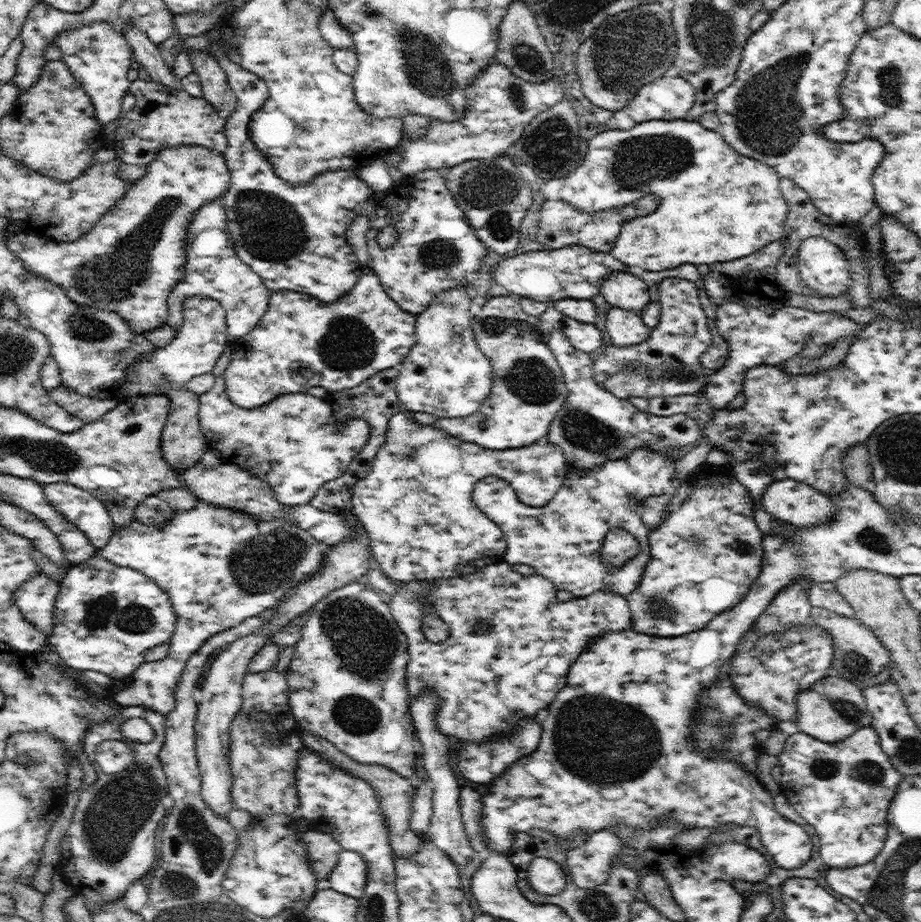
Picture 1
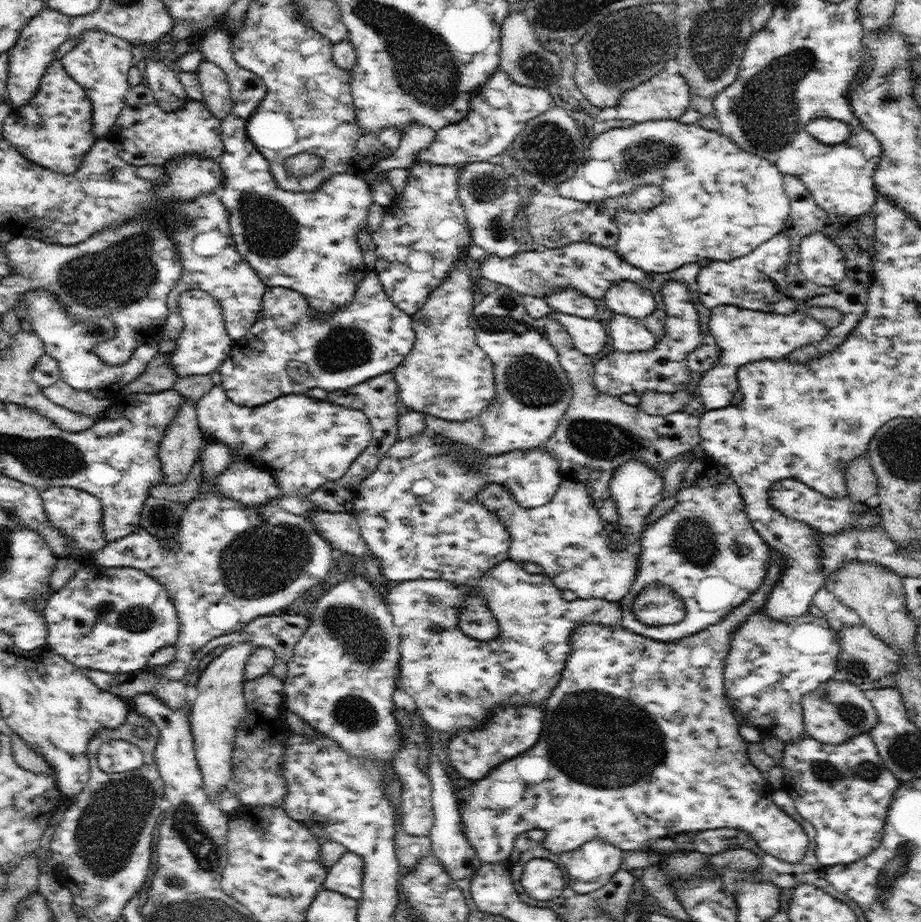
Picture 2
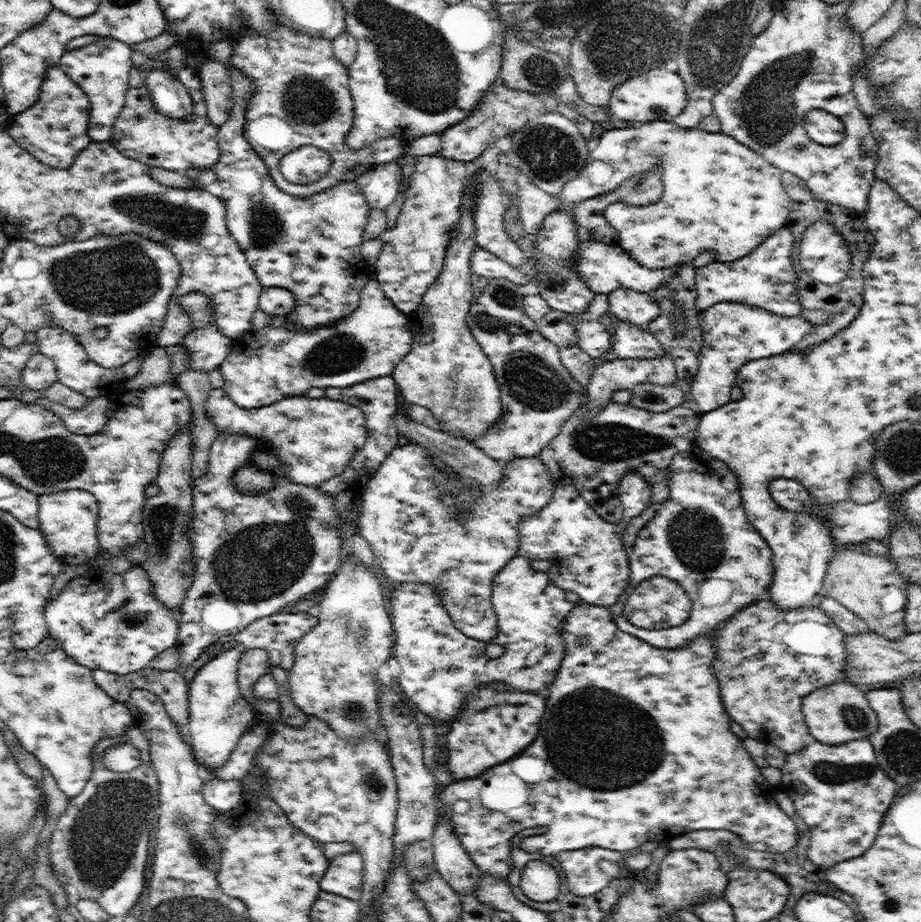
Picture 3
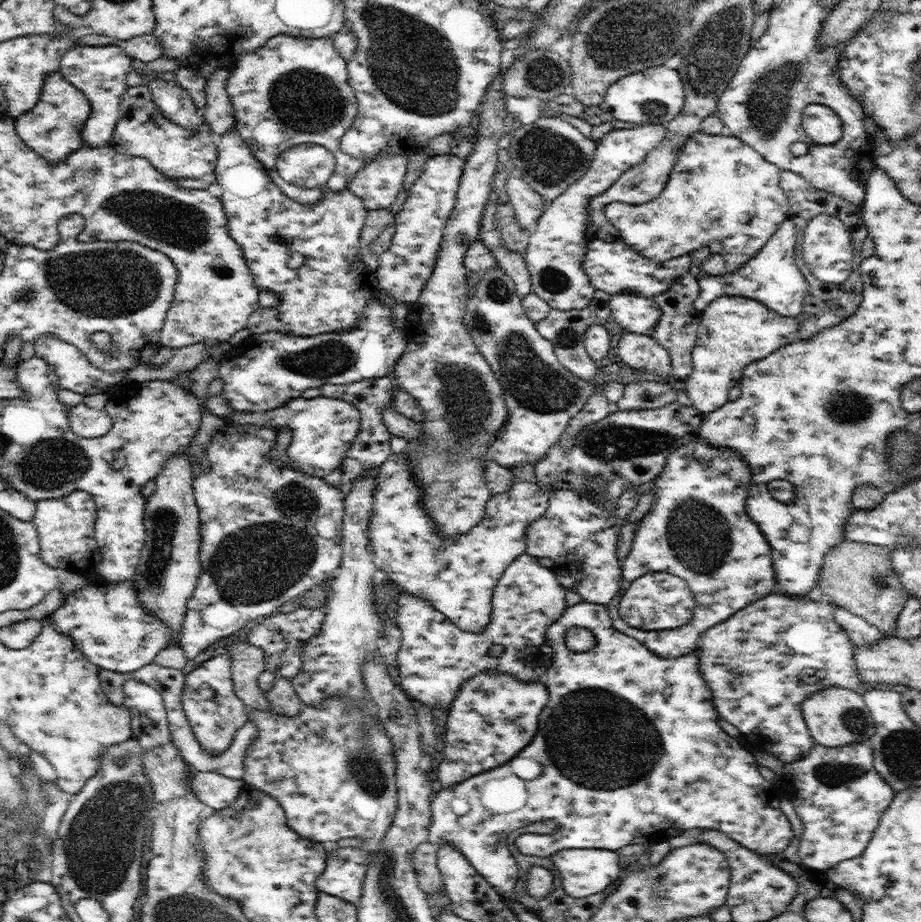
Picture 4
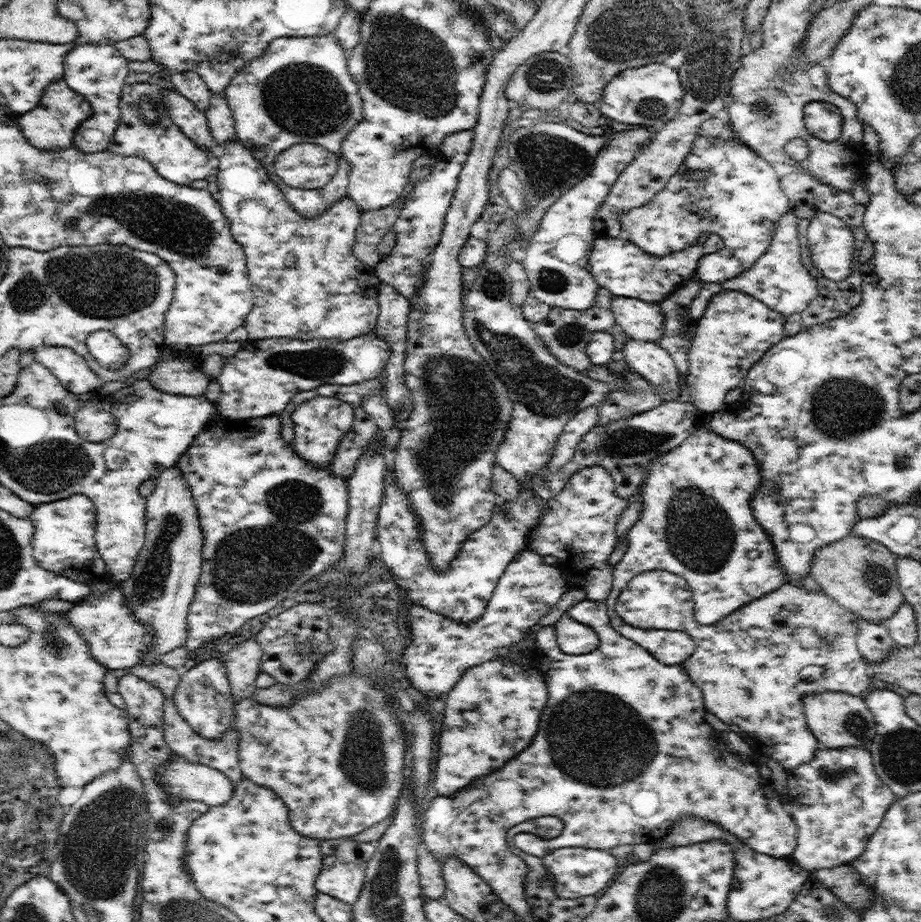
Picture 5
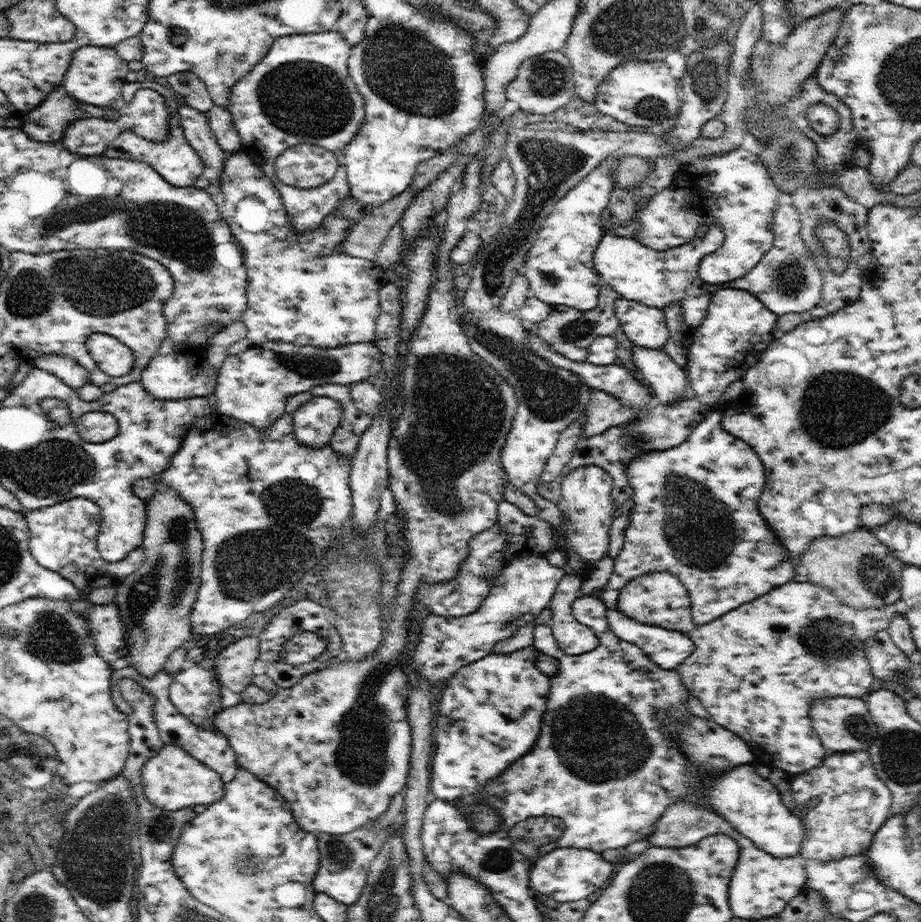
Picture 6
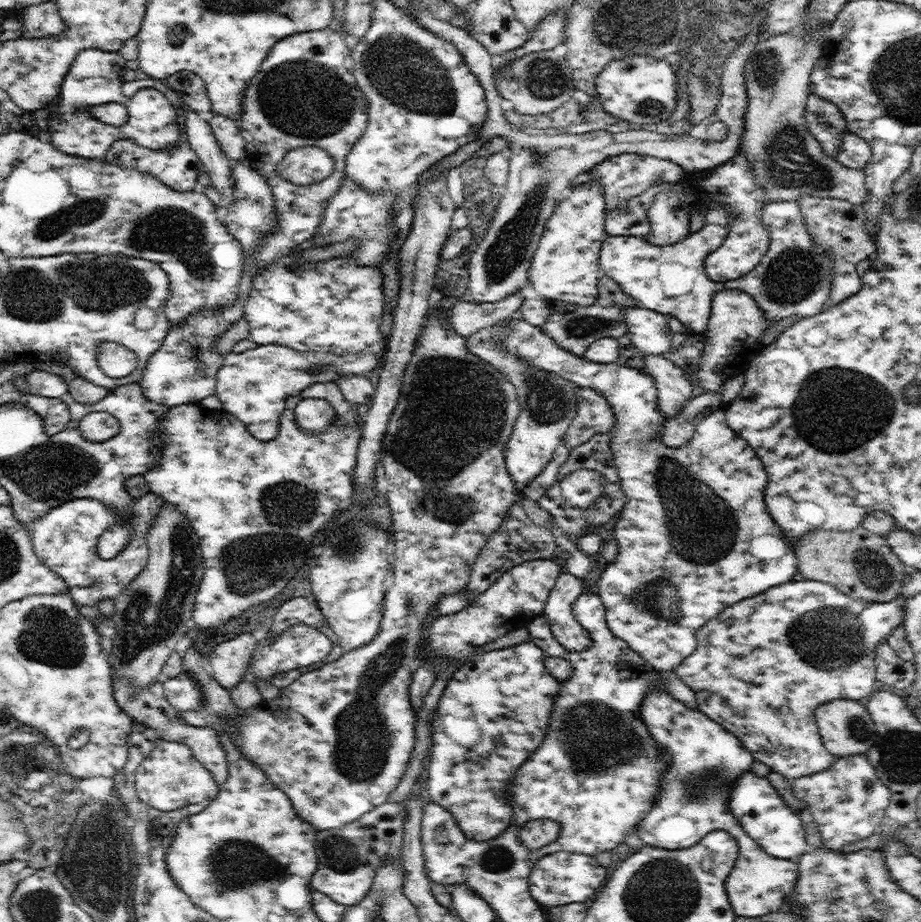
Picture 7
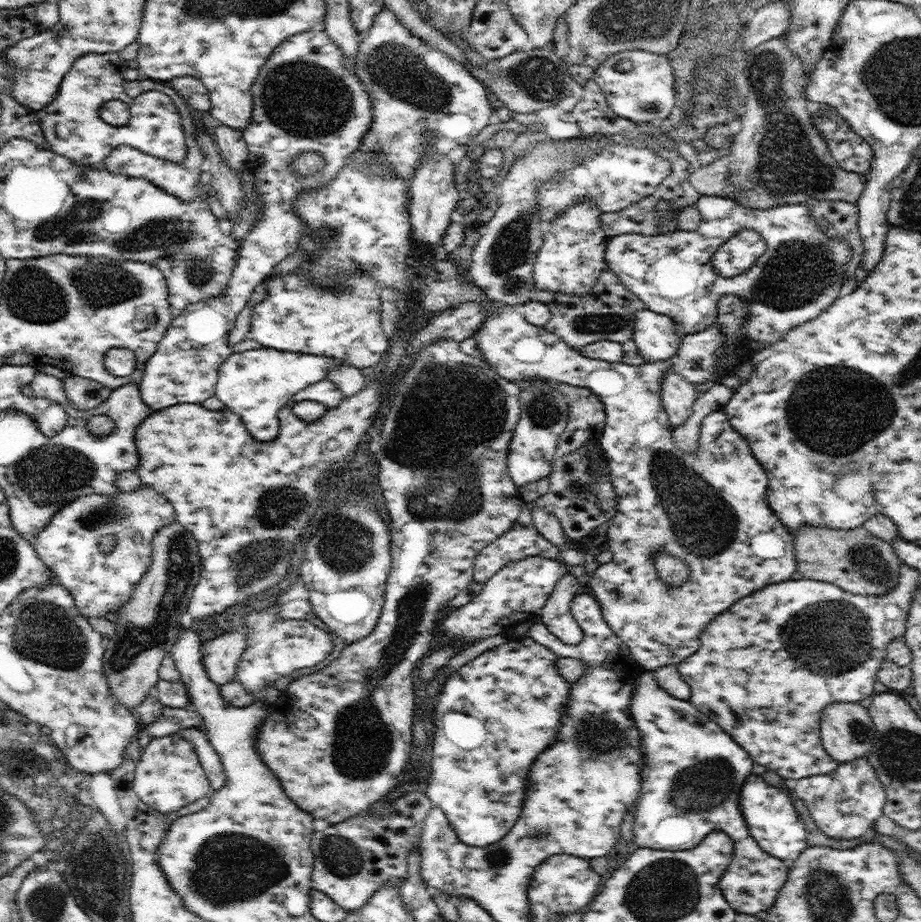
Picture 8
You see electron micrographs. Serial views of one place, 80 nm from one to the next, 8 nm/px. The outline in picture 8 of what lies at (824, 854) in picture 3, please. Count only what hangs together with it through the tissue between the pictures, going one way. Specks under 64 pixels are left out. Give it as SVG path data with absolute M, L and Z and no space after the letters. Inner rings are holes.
M867 757L839 763L838 770L831 773L802 778L793 791L803 800L816 826L826 836L844 840L872 832L876 819L883 815L887 799L886 790Z

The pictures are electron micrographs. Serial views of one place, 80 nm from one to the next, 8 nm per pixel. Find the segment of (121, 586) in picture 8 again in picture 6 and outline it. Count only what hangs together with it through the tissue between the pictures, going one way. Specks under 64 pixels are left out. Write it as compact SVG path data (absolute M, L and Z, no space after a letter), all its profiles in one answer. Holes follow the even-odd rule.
M74 497L49 507L31 510L25 514L29 525L29 549L36 562L48 570L61 574L74 583L79 591L91 594L99 586L115 586L134 572L145 559L142 547L118 562L108 562L96 548L96 538L102 520L99 507L84 497Z

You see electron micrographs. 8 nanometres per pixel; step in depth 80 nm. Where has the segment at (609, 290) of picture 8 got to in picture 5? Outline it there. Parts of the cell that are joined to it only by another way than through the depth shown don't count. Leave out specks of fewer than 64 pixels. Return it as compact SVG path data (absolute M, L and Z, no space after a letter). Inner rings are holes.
M600 287L594 306L586 311L552 307L548 316L535 324L536 334L561 363L586 375L587 370L593 365L586 350L587 344L595 332L608 331L615 323L615 316L611 310L614 298L615 296L606 287Z

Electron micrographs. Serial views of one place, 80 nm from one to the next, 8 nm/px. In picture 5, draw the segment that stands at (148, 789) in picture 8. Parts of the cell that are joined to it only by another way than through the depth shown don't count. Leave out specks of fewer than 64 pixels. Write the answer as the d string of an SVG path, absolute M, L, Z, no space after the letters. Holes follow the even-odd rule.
M174 752L165 764L159 766L154 780L162 786L162 790L166 792L167 801L171 803L195 800L209 807L222 806L232 798L232 793L234 793L234 783L231 783L223 772L204 764L190 762Z

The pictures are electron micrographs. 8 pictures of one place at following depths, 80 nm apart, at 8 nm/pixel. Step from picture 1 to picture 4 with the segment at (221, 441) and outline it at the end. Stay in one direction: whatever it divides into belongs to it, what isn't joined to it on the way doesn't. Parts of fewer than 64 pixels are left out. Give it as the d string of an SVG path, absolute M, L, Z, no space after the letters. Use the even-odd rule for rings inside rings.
M222 393L209 396L206 406L212 414L226 420L226 423L255 424L260 428L271 426L280 435L283 435L286 427L290 428L292 439L286 452L290 466L298 472L318 478L325 477L341 466L348 449L358 436L361 424L361 414L354 404L322 394L316 398L300 396L286 401L281 407L264 412L235 411Z

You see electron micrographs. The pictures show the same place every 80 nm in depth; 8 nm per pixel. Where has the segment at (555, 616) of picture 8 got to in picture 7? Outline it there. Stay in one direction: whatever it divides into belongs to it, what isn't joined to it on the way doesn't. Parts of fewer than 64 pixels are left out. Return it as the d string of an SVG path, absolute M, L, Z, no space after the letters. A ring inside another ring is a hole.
M564 568L556 579L542 614L549 620L554 638L566 651L582 652L591 646L590 633L575 619L572 605L586 590L586 580L578 578Z

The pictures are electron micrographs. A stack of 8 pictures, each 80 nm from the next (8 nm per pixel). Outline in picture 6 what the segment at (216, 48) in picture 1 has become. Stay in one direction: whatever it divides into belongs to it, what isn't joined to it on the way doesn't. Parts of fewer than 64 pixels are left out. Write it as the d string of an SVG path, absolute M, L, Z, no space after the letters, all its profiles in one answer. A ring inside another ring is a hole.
M243 150L225 158L221 216L244 250L247 268L247 308L242 313L253 345L283 340L304 346L338 348L372 342L381 307L379 292L388 282L380 266L337 251L353 222L332 212L318 230L296 234L280 193Z

